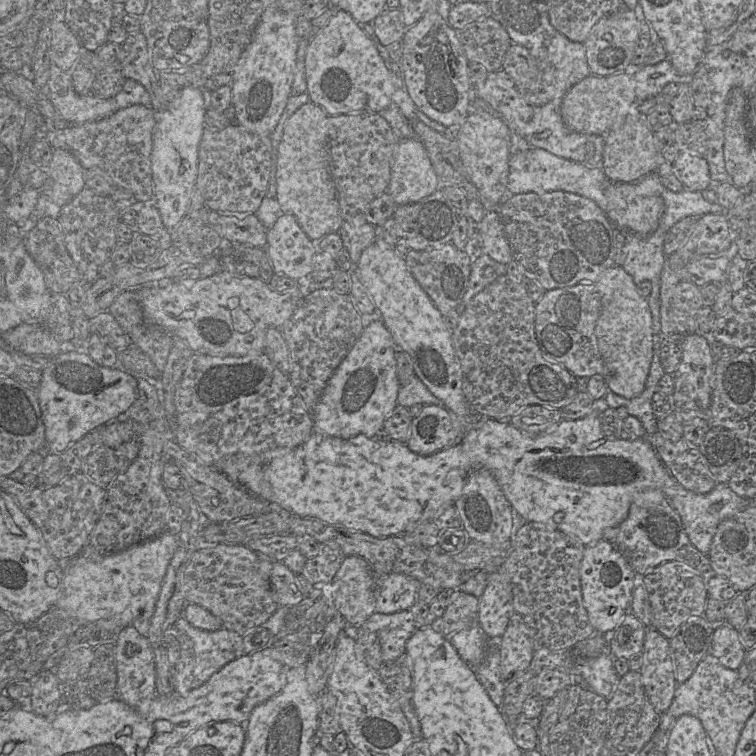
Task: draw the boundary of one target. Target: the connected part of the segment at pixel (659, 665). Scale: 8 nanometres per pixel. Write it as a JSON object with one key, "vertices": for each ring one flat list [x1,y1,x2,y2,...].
{"vertices":[[647,628,639,671,649,702,660,714,665,713,674,698,678,683,670,657,669,640,653,628]]}

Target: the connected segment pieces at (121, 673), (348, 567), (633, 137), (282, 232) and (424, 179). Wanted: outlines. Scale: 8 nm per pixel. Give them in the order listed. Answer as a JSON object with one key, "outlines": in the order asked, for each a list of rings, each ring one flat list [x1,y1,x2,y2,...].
{"outlines":[[[130,625,122,628,114,639,116,656,116,698,132,708,149,707,156,692,156,667,149,640]],[[345,556,330,582,336,611,346,624,361,627,375,612,376,577,358,556]],[[632,111,623,125,605,135,603,148,603,167,611,182,637,182,652,172,656,172,666,161,663,154,656,148,654,132,647,124,647,115]],[[283,213,273,227,267,231,266,252,275,273,298,282,306,282,313,270,318,246,303,231,294,215]],[[416,137,400,139,391,159,391,177,385,193,390,195,397,205,405,205,421,201,439,190,440,187,440,180,423,143]]]}

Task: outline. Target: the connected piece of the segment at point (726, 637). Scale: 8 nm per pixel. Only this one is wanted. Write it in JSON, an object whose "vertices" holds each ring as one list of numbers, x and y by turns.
{"vertices":[[728,624,714,630,709,654,724,667,737,671,744,660,745,652,737,630]]}

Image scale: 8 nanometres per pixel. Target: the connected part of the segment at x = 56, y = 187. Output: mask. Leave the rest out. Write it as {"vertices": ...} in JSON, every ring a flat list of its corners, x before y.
{"vertices":[[54,148,45,172,47,179,39,191,48,194,51,199,45,216,57,219,61,207,85,188,85,170,72,154,61,148]]}

